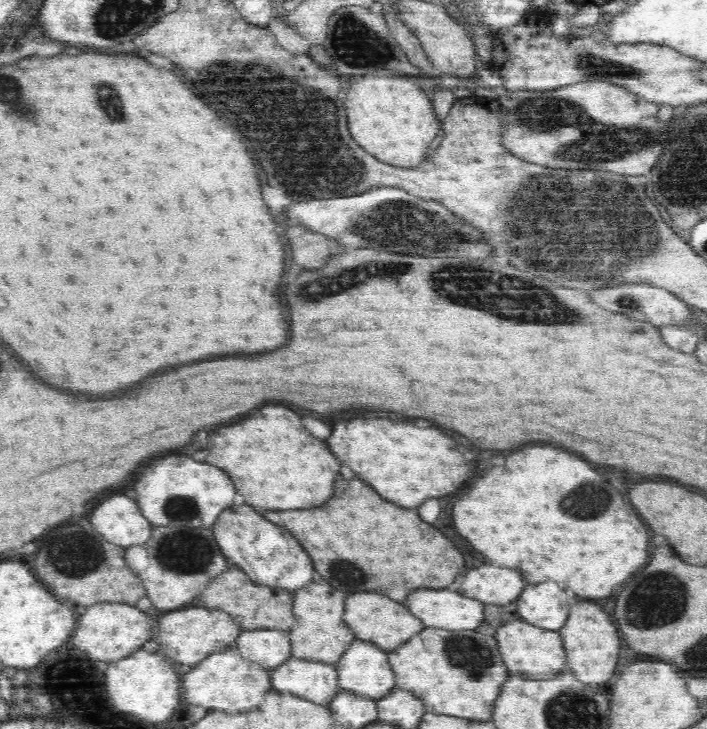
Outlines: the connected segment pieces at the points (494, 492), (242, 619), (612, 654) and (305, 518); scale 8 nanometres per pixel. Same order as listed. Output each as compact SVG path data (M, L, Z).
M530 446L530 448L522 450L522 452L516 452L516 454L508 456L504 466L496 466L490 472L486 472L482 478L478 478L470 486L470 490L466 494L462 494L456 500L456 504L452 508L452 516L454 516L456 530L464 538L468 538L468 542L478 552L482 552L492 564L518 570L524 576L524 580L530 580L530 584L554 580L562 588L572 588L572 592L576 596L580 596L580 598L606 598L606 596L610 596L612 590L618 584L622 584L626 578L630 578L638 568L642 568L648 562L648 538L650 538L650 534L648 534L646 526L642 526L642 522L640 522L638 514L634 512L634 508L630 504L626 504L624 496L612 484L608 484L586 460L582 460L582 458L578 458L578 456L574 456L570 452L564 452L560 448L554 448L554 446Z
M228 568L224 574L219 574L216 580L208 584L196 599L190 604L200 604L210 609L222 609L226 611L242 630L276 629L291 631L298 626L292 604L294 604L294 592L258 586L251 578L248 578L238 568Z
M581 600L576 606L570 606L569 618L559 630L564 650L566 651L566 666L580 682L584 684L600 684L614 676L620 652L620 636L610 616L594 602Z
M360 480L335 484L336 494L322 508L266 512L266 520L288 528L300 540L324 580L346 596L378 592L396 602L404 602L416 588L456 587L464 558L442 532L426 524L416 510L386 502Z

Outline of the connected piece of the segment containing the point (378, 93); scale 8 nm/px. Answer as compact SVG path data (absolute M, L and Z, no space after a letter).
M390 72L374 74L374 78L360 78L358 86L350 86L346 114L352 138L380 162L398 168L420 166L430 151L432 140L441 125L434 114L431 100L414 76Z

